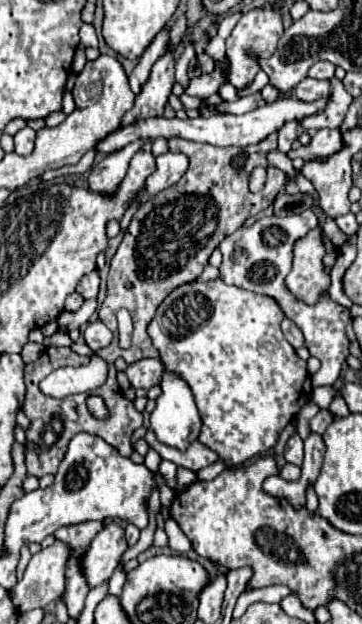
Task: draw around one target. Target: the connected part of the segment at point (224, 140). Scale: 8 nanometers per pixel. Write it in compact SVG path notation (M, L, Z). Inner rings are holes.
M278 99L276 103L270 103L270 105L262 105L250 113L244 113L244 115L228 115L228 113L220 113L220 115L212 115L212 117L196 117L196 119L178 119L178 117L172 117L172 119L166 119L166 117L152 117L152 119L140 119L124 129L118 129L114 133L110 133L104 141L100 141L96 145L96 151L102 151L102 153L112 153L116 149L122 149L126 147L128 143L132 141L154 141L158 137L166 137L166 139L172 139L172 137L182 137L186 141L198 141L198 143L210 143L210 145L218 145L218 147L226 147L226 145L238 145L238 147L246 147L246 145L252 145L252 143L258 143L260 139L264 139L266 135L270 135L272 131L278 131L286 121L302 121L304 117L312 115L312 113L318 113L320 109L324 109L326 105L326 99L318 99L318 101L312 101L312 103L304 103L304 101L298 101L298 99Z

